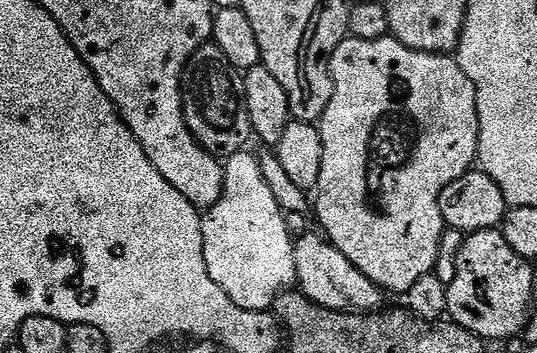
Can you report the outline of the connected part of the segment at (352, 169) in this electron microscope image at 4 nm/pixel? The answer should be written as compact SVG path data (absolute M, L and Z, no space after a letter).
M389 34L377 40L358 40L345 38L332 52L326 64L330 77L330 91L324 112L320 115L318 129L321 142L321 162L318 182L314 189L314 212L320 219L323 235L354 267L370 282L374 282L385 293L403 294L418 282L418 278L429 275L435 269L438 258L438 246L446 227L440 213L440 191L454 178L462 178L477 163L476 158L476 111L475 97L468 79L460 70L459 64L451 55L439 52L419 52L398 42Z

